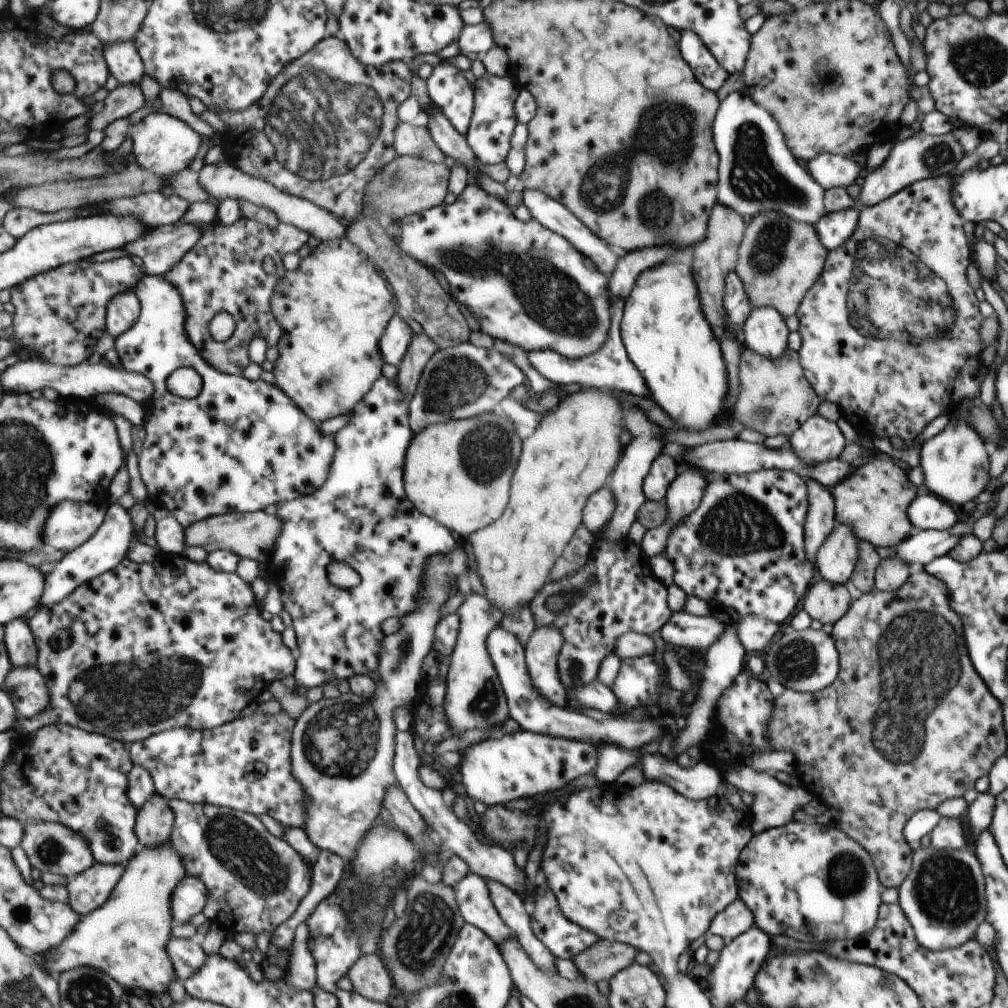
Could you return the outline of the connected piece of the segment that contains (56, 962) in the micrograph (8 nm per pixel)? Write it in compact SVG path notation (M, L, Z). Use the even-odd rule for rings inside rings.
M171 843L142 847L126 865L127 874L112 898L98 911L83 916L76 932L62 947L38 958L54 974L92 966L108 972L125 988L143 988L158 998L164 994L170 996L170 984L181 980L168 944L172 942L172 928L176 925L174 892L188 877L184 856Z

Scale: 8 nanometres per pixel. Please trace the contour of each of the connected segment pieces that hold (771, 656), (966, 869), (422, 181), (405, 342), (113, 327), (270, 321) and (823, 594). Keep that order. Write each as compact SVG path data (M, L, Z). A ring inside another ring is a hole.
M810 627L801 631L781 631L776 640L769 644L763 661L774 680L778 680L786 689L802 693L830 687L839 673L839 652L831 634Z
M932 846L914 851L914 866L906 882L898 888L899 905L904 910L915 936L930 952L942 952L958 948L975 936L980 923L986 921L985 878L978 858L970 848L960 850L936 850Z
M397 155L367 184L361 216L387 223L428 211L432 207L444 203L444 198L450 190L450 180L451 168L448 168L444 162L434 164L432 161L420 157Z
M396 314L395 318L391 320L390 326L383 332L382 340L379 343L379 348L388 364L399 366L410 348L412 338L414 338L414 332L405 318Z
M132 288L116 300L112 300L111 307L108 308L108 332L114 338L120 338L128 330L132 330L140 318L142 318L143 304L138 296L137 288Z
M244 216L234 226L214 222L204 226L204 230L202 240L166 277L180 288L187 300L188 333L191 334L192 344L199 348L208 364L219 368L220 372L242 376L253 363L252 342L258 336L264 336L270 348L280 346L284 329L276 318L273 298L280 280L287 273L284 258L292 252L300 252L312 234L294 224L280 223L278 228L273 229ZM266 256L275 260L276 270L272 274L264 270ZM220 312L230 312L237 320L237 329L231 340L216 340L210 330L212 320Z
M821 580L812 584L811 590L804 596L801 609L806 610L812 620L818 620L824 625L838 623L847 614L848 606L850 594L846 586Z

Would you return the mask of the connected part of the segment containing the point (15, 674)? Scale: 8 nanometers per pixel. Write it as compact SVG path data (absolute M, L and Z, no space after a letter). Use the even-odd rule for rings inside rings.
M14 666L8 674L5 689L12 695L16 710L24 718L36 718L52 704L47 677L37 666Z

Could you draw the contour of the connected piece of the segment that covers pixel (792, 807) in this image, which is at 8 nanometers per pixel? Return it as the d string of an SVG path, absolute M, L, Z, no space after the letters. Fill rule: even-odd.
M734 763L726 772L722 773L722 778L741 791L748 792L754 796L754 801L749 808L751 829L754 837L756 834L762 834L766 830L772 830L776 827L788 824L794 816L794 812L810 802L814 796L802 787L790 787L779 782L775 776L766 771L755 771L753 768Z

